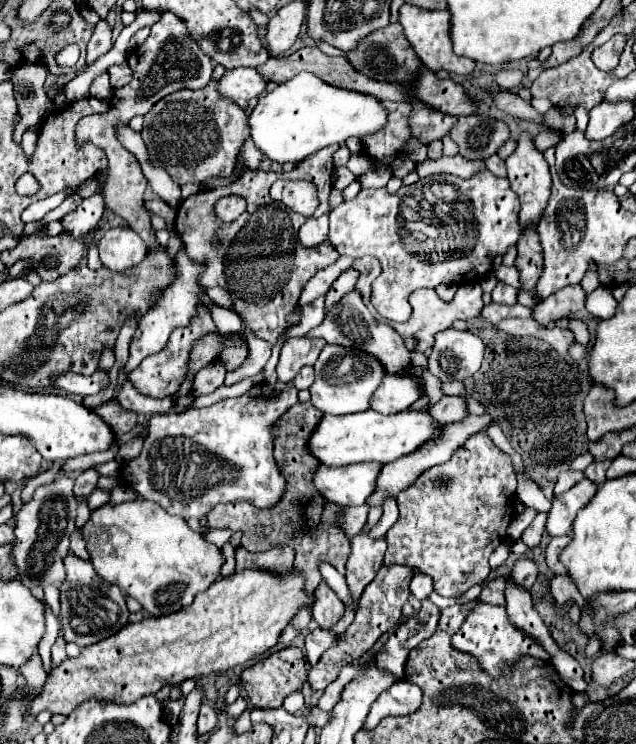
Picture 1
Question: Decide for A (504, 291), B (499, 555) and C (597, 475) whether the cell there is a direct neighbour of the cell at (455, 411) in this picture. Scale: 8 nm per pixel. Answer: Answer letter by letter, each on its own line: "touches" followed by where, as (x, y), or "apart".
A: apart
B: apart
C: apart

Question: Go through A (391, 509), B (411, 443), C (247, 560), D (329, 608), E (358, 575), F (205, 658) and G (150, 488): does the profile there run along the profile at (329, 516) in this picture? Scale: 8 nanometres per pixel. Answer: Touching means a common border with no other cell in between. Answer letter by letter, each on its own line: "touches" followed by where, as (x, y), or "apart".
A: apart
B: touches (309, 438)
C: touches (273, 546)
D: touches (316, 587)
E: touches (347, 558)
F: touches (303, 582)
G: touches (277, 467)

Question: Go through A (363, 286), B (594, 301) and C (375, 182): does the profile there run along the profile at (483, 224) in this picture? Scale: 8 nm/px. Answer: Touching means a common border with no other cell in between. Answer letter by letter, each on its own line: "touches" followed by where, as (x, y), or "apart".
A: touches (373, 280)
B: apart
C: touches (373, 188)

